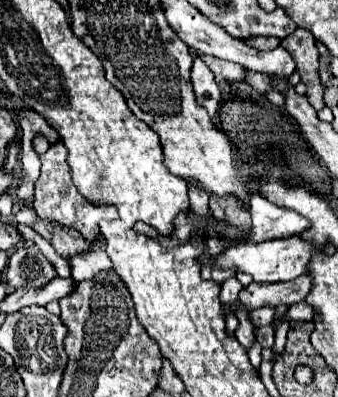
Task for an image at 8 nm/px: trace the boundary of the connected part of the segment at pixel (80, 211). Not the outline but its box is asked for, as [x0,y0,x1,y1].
[32,140,118,242]

